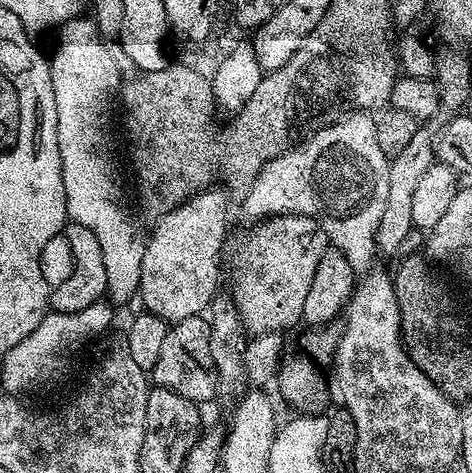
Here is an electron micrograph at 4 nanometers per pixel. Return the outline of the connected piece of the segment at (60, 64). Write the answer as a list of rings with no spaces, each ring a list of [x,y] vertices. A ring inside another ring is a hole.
[[[85,18],[68,19],[61,24],[56,32],[57,48],[49,59],[49,72],[51,89],[55,89],[67,216],[99,237],[103,266],[107,269],[105,295],[110,304],[118,305],[140,292],[145,239],[137,236],[137,227],[121,200],[113,147],[109,144],[109,110],[113,103],[115,107],[123,82],[121,67],[117,64],[118,52],[109,48],[112,46],[101,36],[96,22]]]

